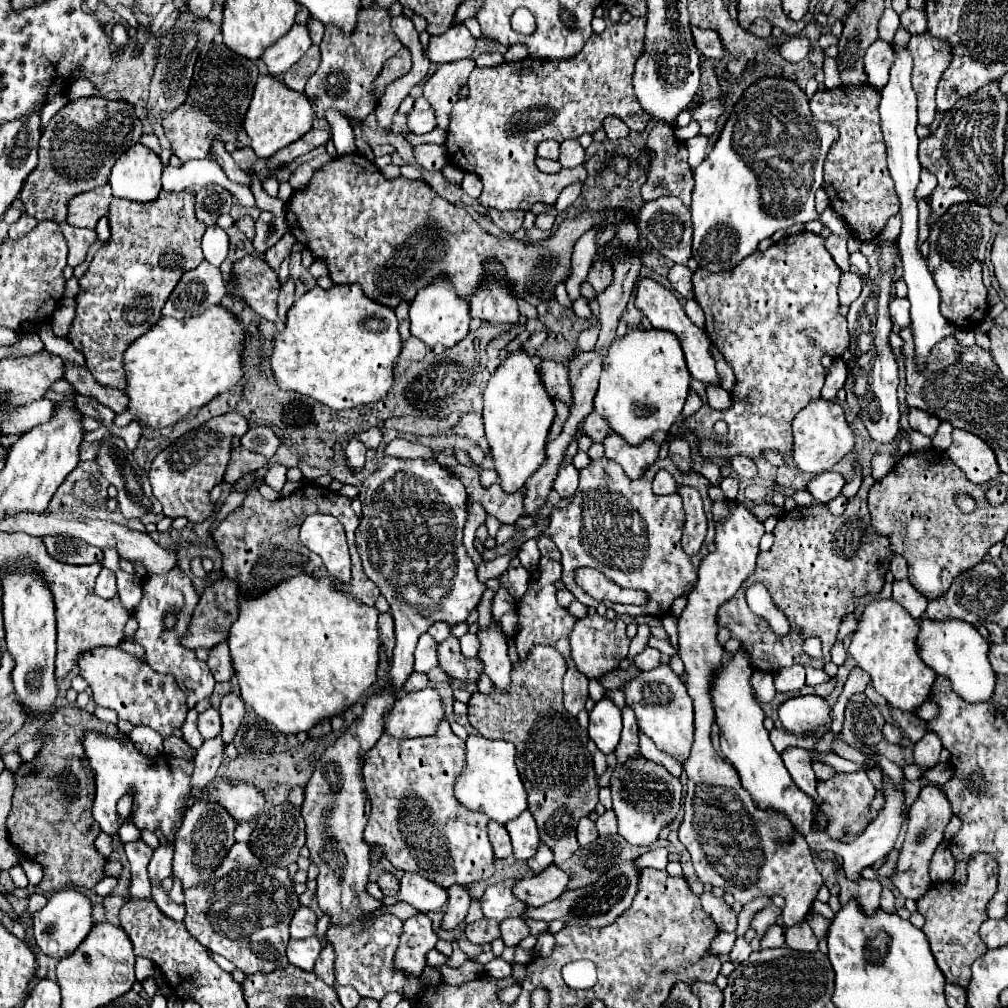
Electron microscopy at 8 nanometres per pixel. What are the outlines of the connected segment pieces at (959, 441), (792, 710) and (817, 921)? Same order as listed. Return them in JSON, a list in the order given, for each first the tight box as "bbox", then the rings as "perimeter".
[{"bbox":[946,430,1000,484],"perimeter":[[[954,430],[952,444],[946,448],[946,454],[976,484],[984,484],[1000,472],[992,448],[970,432]]]},{"bbox":[778,696,832,734],"perimeter":[[[798,696],[786,700],[778,708],[778,718],[782,722],[782,728],[792,734],[808,734],[820,726],[830,730],[832,706],[822,696]]]},{"bbox":[806,910,830,940],"perimeter":[[[810,910],[810,914],[808,914],[806,918],[808,918],[808,922],[810,922],[810,928],[812,928],[814,934],[818,936],[818,940],[824,940],[824,938],[828,936],[828,926],[830,926],[830,922],[828,922],[824,916],[816,914],[814,910]]]}]

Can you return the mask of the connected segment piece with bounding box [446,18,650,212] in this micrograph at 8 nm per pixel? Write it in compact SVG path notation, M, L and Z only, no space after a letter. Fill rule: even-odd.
M632 18L628 24L622 24L622 22L616 22L616 24L610 24L606 26L606 30L602 34L592 34L588 38L588 42L584 44L584 48L580 50L578 56L574 58L566 58L566 60L558 60L558 62L538 62L538 58L524 58L524 60L516 60L516 62L504 62L504 64L498 64L498 66L490 66L490 68L474 68L474 72L470 74L470 80L468 80L468 96L466 98L460 98L454 108L452 108L452 114L450 114L450 126L448 126L448 140L446 140L446 152L448 152L448 160L462 168L462 170L468 170L468 172L474 172L482 178L484 182L484 190L482 190L482 206L488 206L488 208L494 208L494 210L530 210L532 204L536 202L544 202L544 204L554 204L556 202L556 196L570 184L574 182L584 182L586 180L586 170L584 166L578 166L578 168L570 168L570 170L560 170L558 174L544 174L536 168L534 164L534 158L536 158L536 148L542 140L556 140L556 142L564 142L568 138L580 138L584 132L590 132L594 134L600 126L602 126L602 120L608 116L608 114L614 114L614 116L620 116L624 122L632 122L632 130L644 130L646 128L646 122L650 120L650 116L640 108L638 100L634 94L632 85L632 72L634 72L634 64L638 60L638 56L642 54L642 48L644 48L644 26L646 26L646 18Z

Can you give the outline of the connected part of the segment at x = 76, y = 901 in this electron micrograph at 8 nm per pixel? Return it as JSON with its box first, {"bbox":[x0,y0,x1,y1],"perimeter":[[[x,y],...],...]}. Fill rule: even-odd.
{"bbox":[32,886,94,958],"perimeter":[[[72,886],[58,890],[48,900],[48,904],[32,916],[34,938],[36,938],[38,948],[46,956],[54,956],[54,958],[64,958],[66,954],[72,954],[84,942],[84,938],[90,934],[90,930],[94,926],[92,912],[94,912],[94,904],[80,890],[76,890]]]}

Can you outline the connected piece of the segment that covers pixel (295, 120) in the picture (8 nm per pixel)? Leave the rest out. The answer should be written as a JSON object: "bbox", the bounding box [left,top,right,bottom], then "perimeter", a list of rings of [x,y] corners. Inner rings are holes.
{"bbox":[244,74,314,158],"perimeter":[[[262,74],[258,78],[254,98],[252,98],[246,118],[244,118],[244,130],[252,140],[250,146],[254,148],[254,152],[260,158],[268,158],[274,152],[278,152],[280,148],[302,138],[312,128],[312,122],[314,122],[314,108],[312,108],[310,100],[306,98],[306,94],[288,88],[282,80],[270,76],[270,74]]]}

